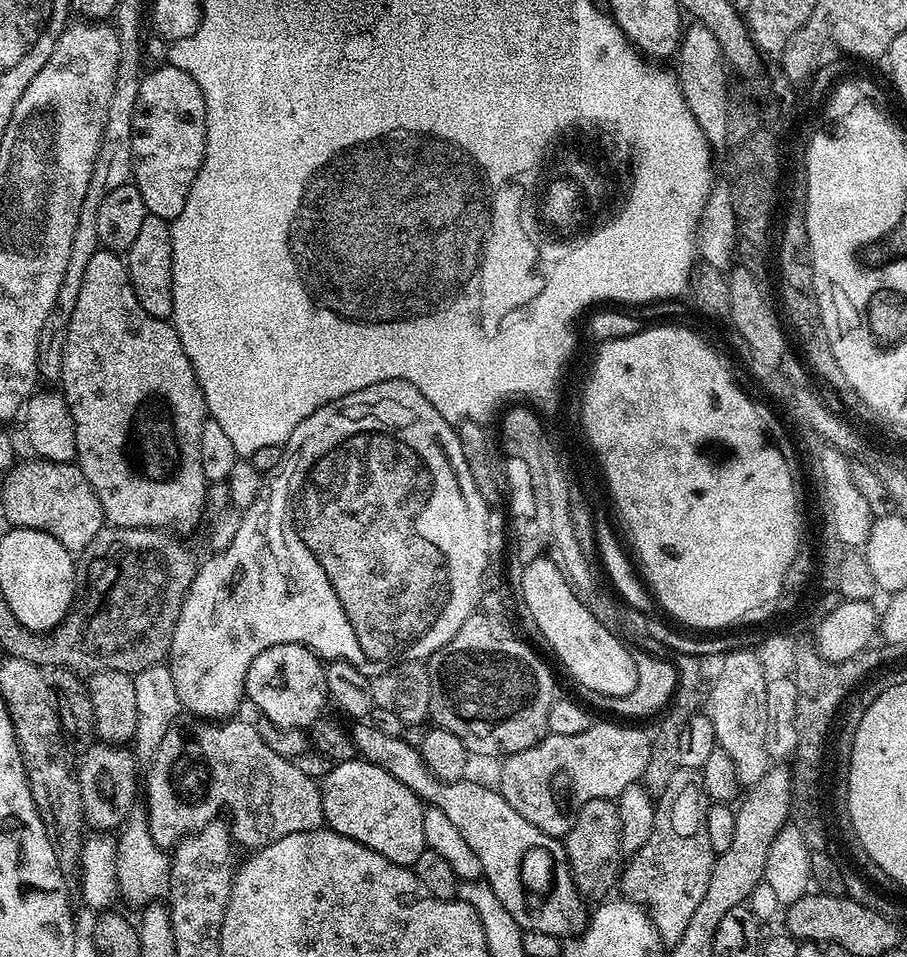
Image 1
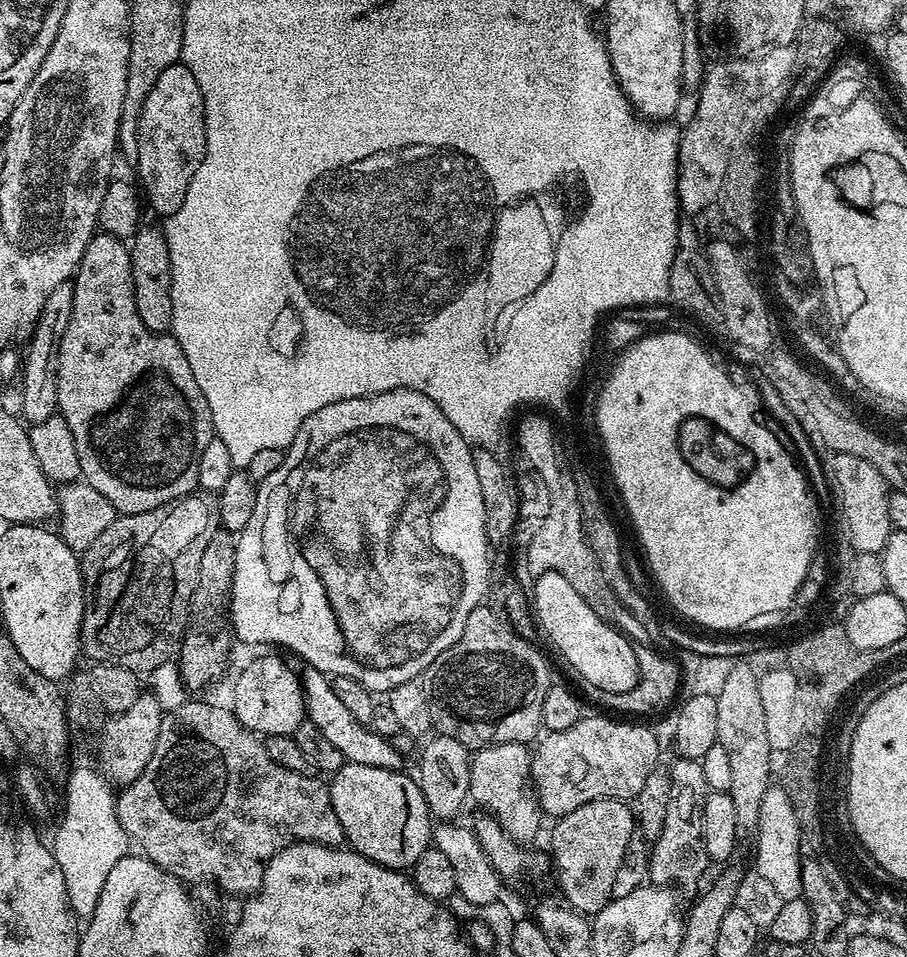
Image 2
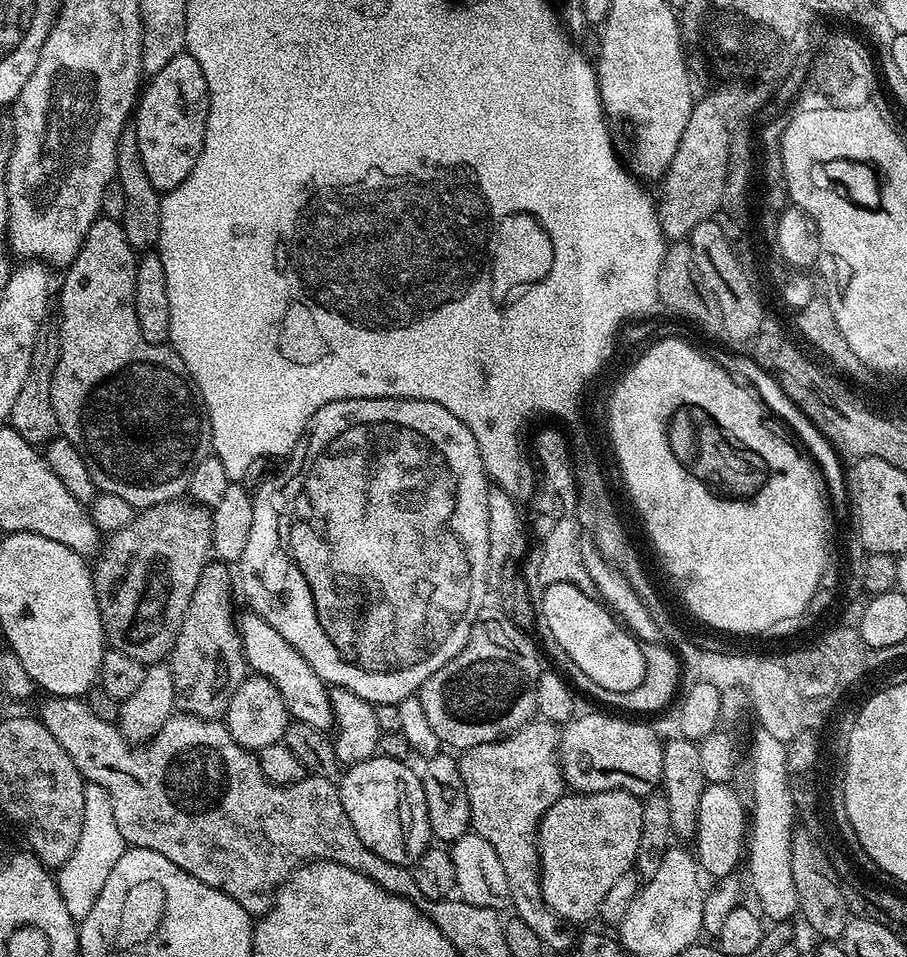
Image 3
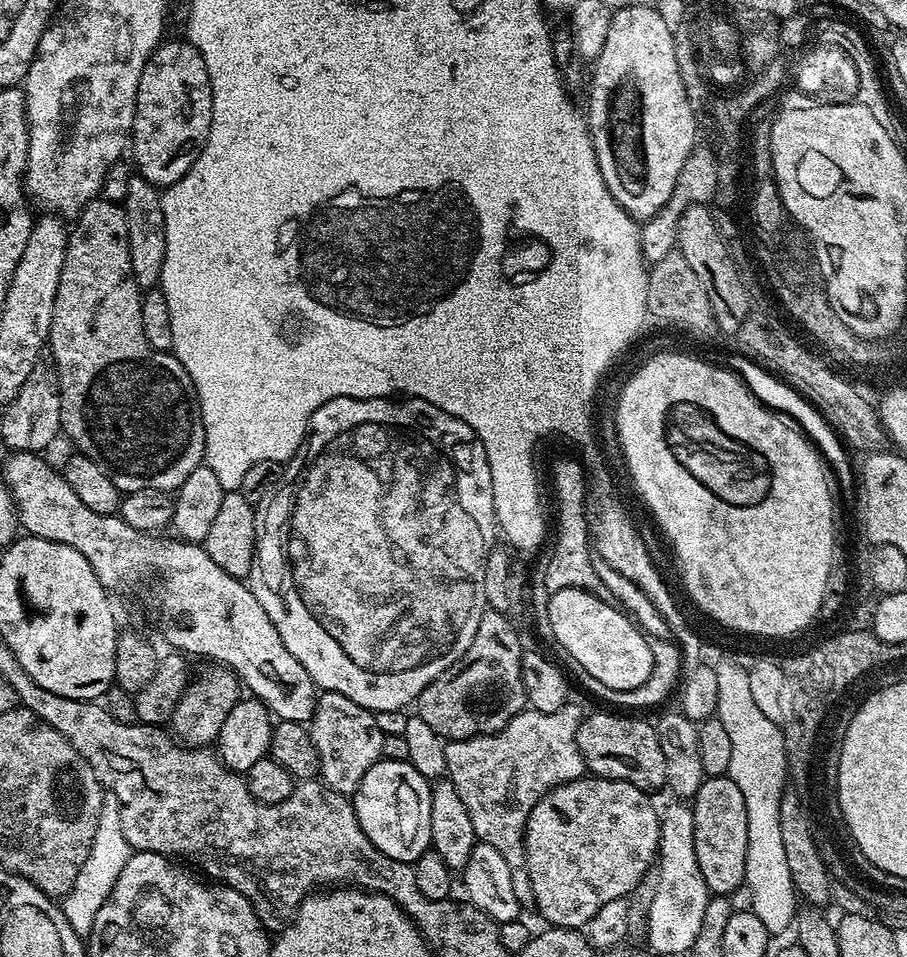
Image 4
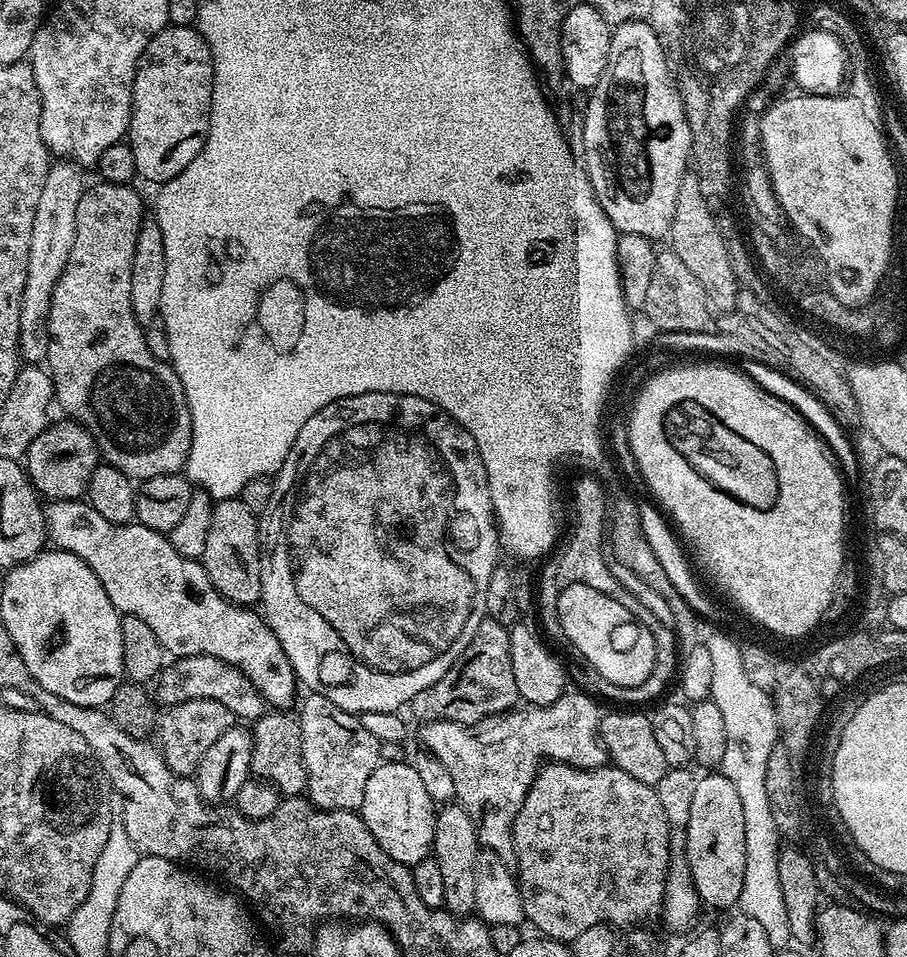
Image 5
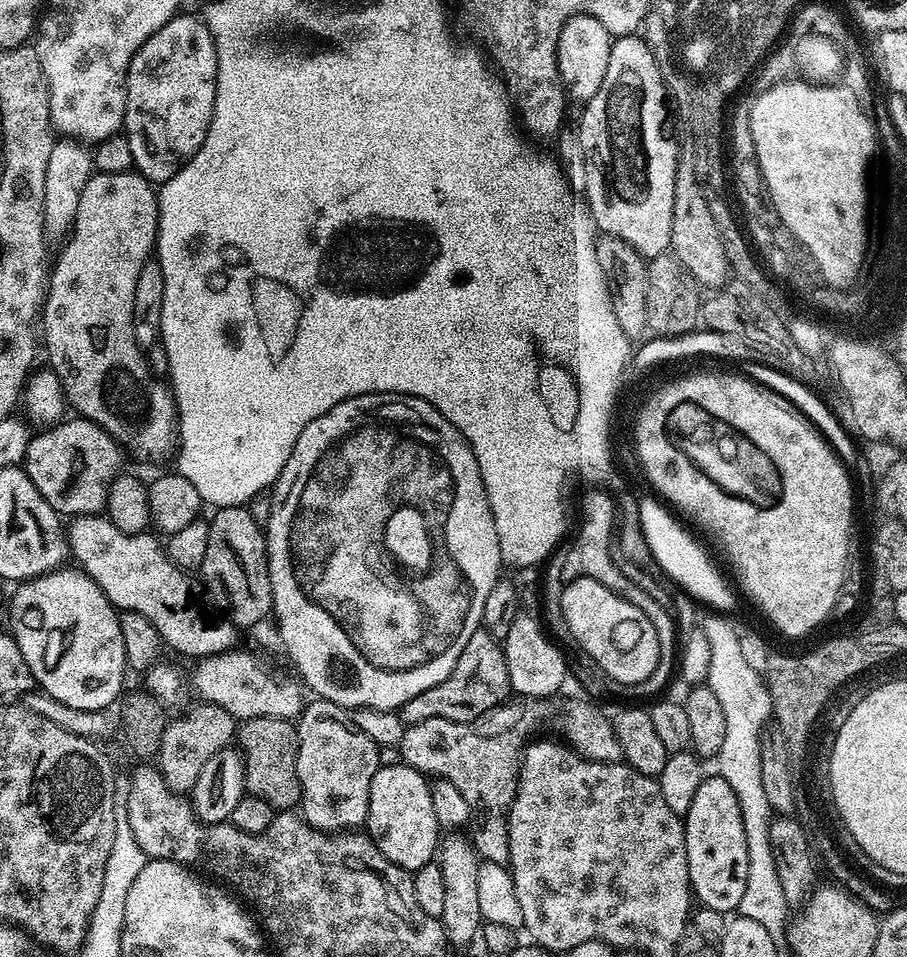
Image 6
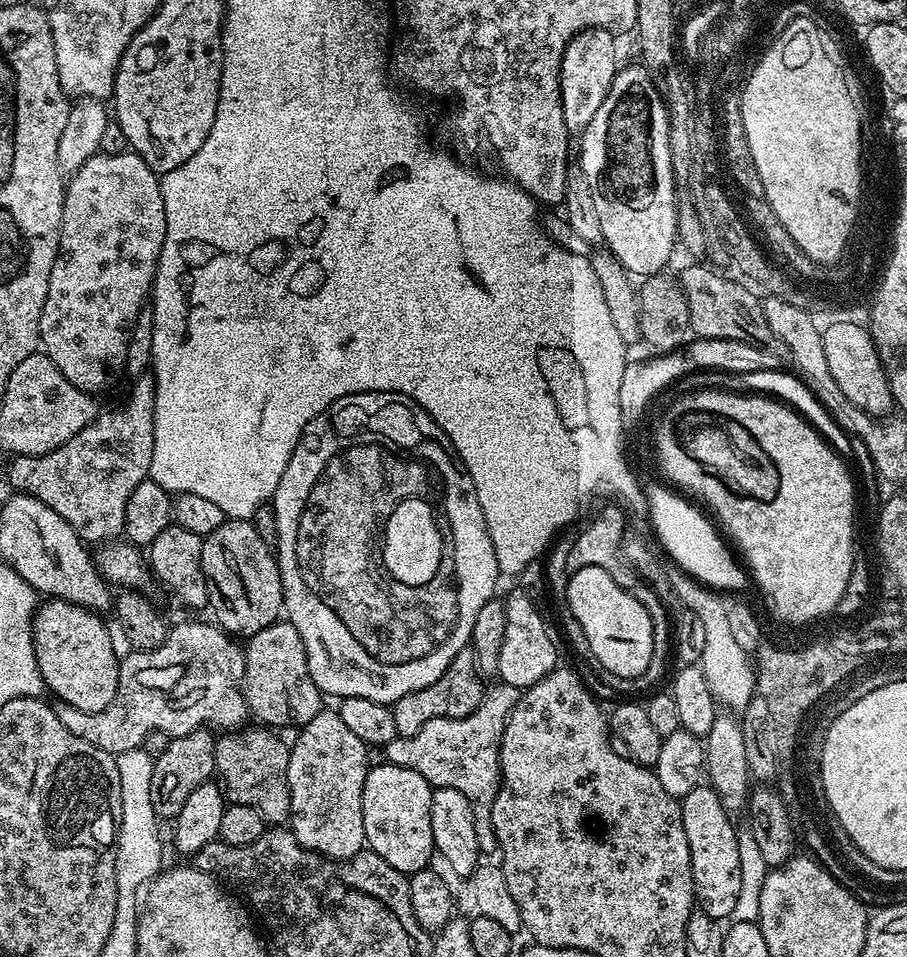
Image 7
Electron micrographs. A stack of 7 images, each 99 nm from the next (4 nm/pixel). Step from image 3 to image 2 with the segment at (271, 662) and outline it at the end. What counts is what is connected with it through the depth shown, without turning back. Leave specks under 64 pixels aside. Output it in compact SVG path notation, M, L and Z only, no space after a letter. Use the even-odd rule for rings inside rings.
M305 667L302 672L302 683L304 686L304 710L306 718L322 730L322 738L339 750L349 764L358 766L378 766L386 770L401 771L405 767L404 756L395 748L393 741L387 736L378 734L368 725L358 722L350 709L334 694L331 679L325 673L316 668Z

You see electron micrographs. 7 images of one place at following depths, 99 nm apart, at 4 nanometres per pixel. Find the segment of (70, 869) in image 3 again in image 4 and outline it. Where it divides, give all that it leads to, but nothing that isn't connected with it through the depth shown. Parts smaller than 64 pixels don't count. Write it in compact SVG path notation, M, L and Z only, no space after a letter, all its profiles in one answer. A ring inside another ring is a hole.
M111 794L105 795L104 801L100 803L100 813L96 815L96 829L92 835L86 862L82 862L82 870L78 870L74 886L70 886L70 890L62 898L64 917L81 938L87 938L90 934L94 918L98 918L98 910L106 906L106 898L110 898L110 890L114 890L114 882L118 882L118 874L122 874L122 866L126 866L133 851L126 842L126 834L122 834L118 798Z

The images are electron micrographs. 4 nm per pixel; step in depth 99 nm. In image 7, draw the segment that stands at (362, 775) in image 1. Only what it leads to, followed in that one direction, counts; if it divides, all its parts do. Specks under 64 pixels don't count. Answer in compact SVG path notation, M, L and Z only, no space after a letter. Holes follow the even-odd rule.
M387 762L369 767L362 790L362 826L367 847L378 853L394 870L411 874L429 867L434 860L430 826L431 784L414 770Z

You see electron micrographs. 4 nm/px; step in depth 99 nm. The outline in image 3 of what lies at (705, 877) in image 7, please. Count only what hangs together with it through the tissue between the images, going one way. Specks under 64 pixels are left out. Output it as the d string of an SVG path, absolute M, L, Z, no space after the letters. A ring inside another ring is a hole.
M705 783L702 798L698 801L698 818L694 837L694 855L703 875L709 878L730 875L737 871L746 846L746 831L749 815L746 813L746 800L735 792L732 784Z

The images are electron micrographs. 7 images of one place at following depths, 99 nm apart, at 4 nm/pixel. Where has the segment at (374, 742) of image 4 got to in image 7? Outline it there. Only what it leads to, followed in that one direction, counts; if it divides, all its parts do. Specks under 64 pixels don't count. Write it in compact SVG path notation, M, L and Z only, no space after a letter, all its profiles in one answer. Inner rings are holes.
M322 710L308 724L299 729L296 741L291 741L288 753L288 781L290 782L290 831L304 848L316 852L327 860L349 860L357 856L365 847L364 827L362 826L362 790L368 777L369 745L353 734L342 722L339 711Z

